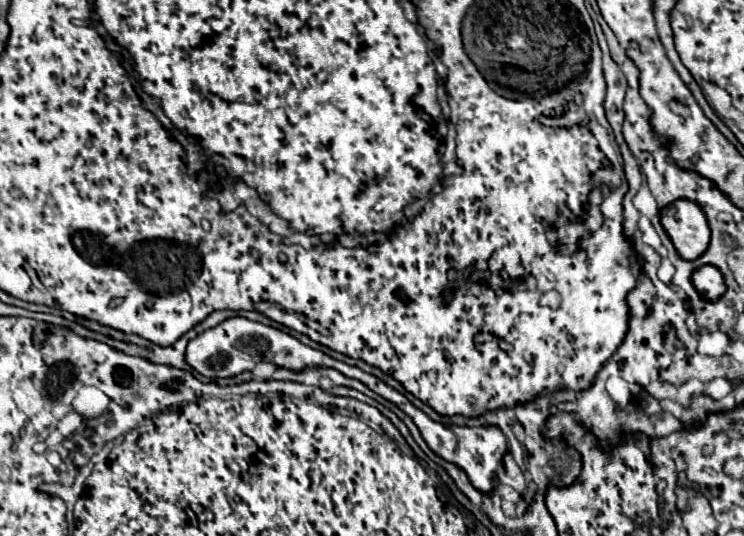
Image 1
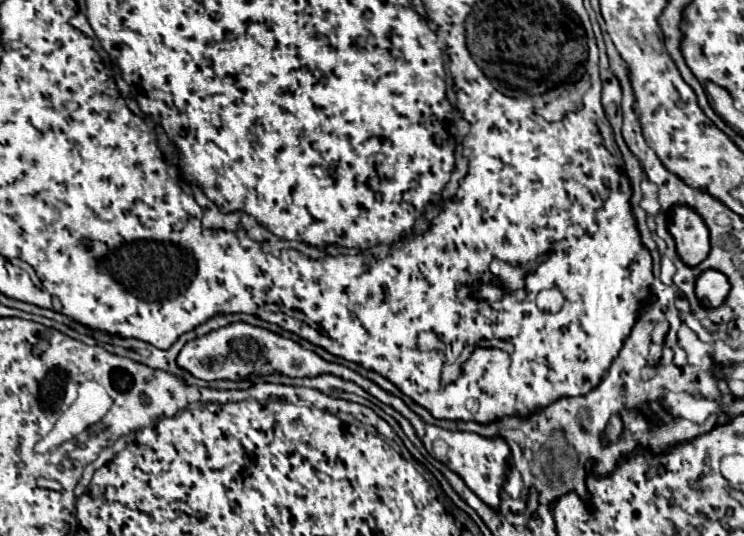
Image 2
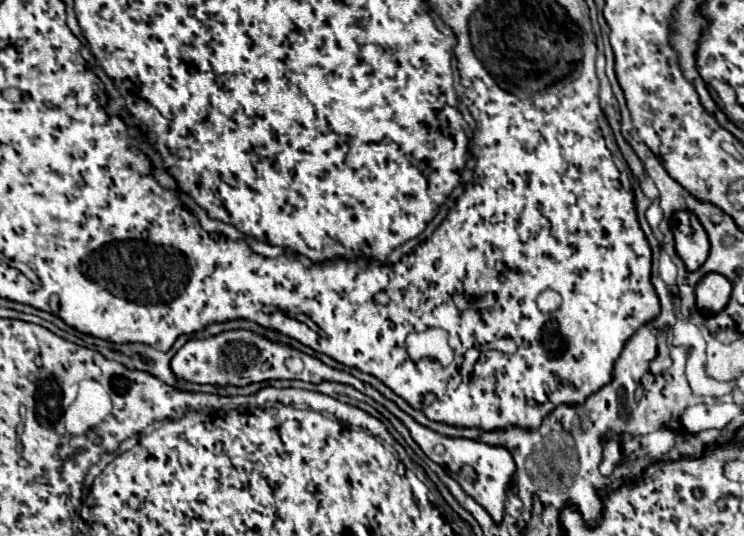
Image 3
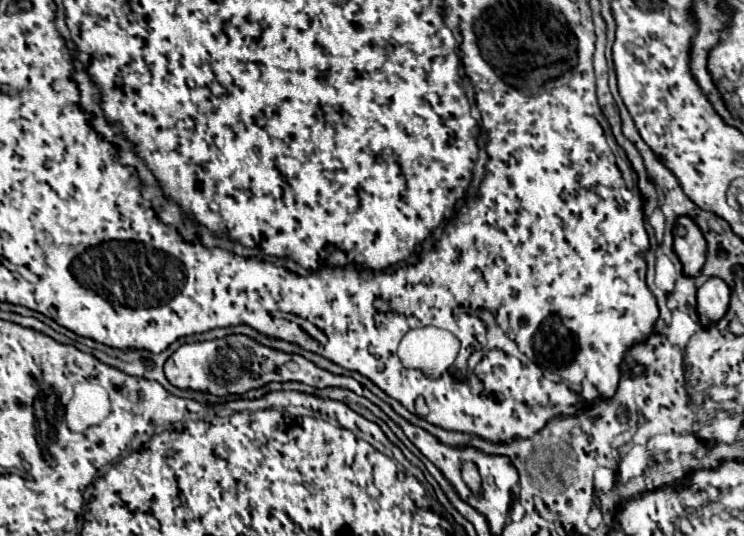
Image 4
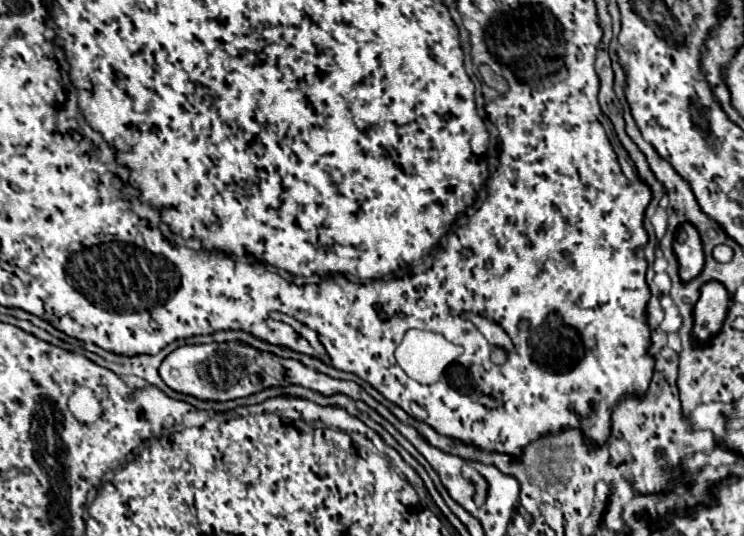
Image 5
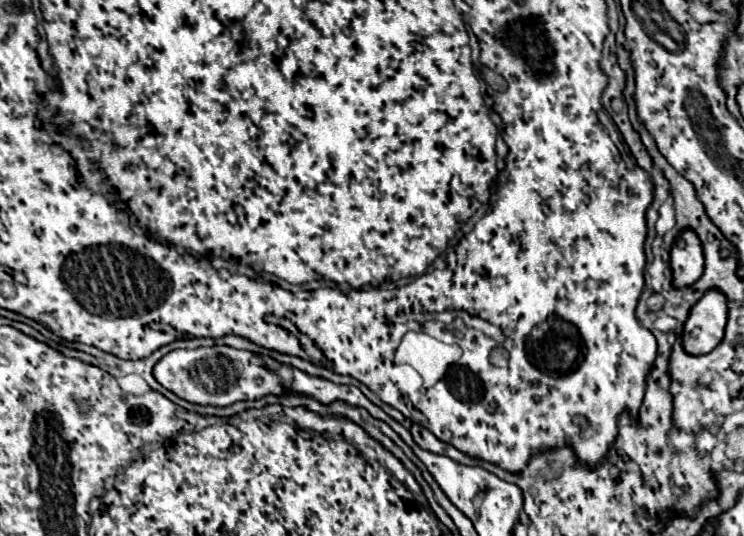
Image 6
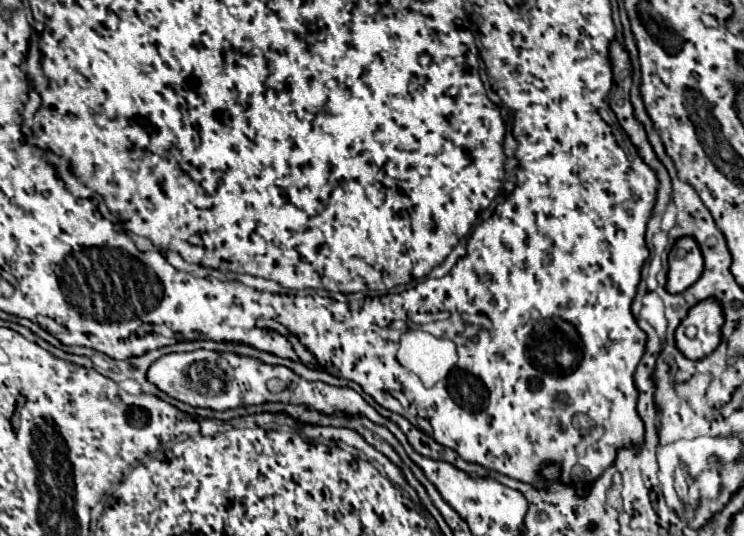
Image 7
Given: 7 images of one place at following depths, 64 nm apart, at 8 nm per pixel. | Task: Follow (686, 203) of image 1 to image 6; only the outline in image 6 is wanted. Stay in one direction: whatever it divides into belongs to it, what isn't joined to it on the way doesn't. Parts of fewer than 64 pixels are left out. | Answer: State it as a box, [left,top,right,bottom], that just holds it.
[670,228,704,288]

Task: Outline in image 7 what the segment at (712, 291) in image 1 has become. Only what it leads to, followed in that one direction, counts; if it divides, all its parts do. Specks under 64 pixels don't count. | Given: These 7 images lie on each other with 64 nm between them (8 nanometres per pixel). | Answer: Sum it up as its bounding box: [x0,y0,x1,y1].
[676,298,724,360]

